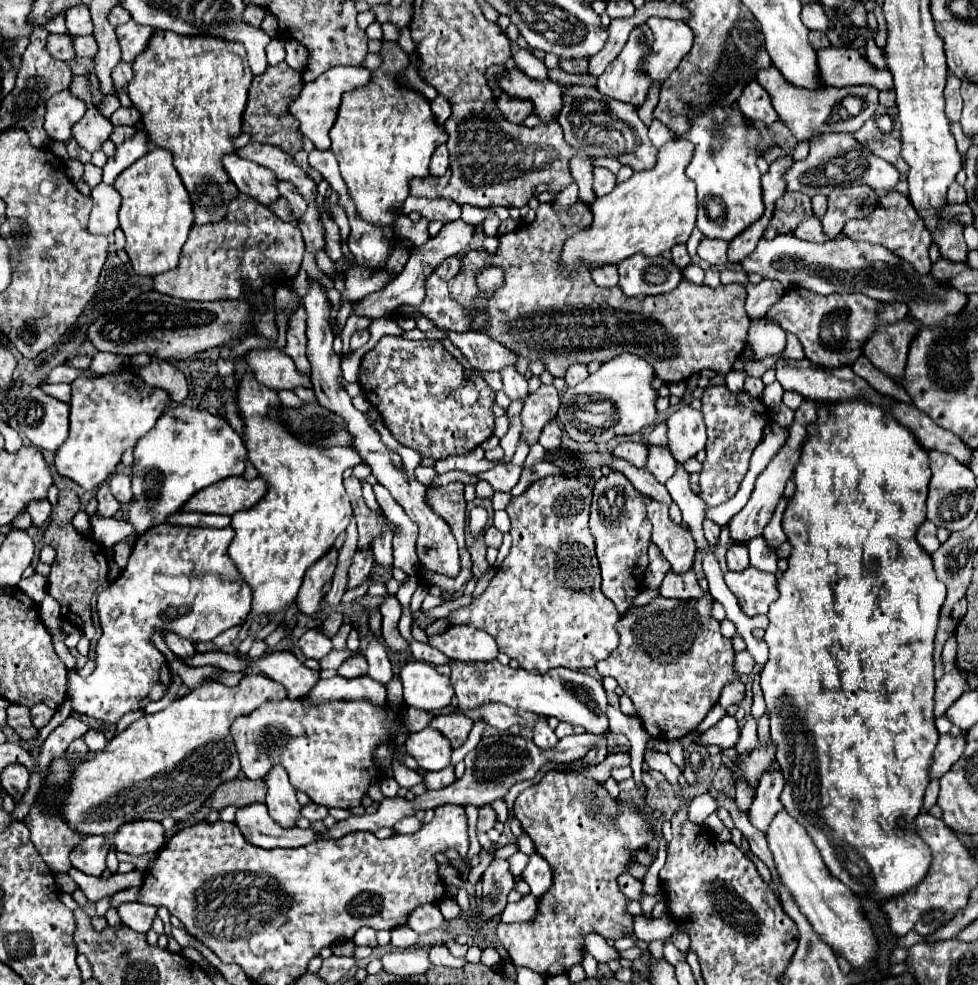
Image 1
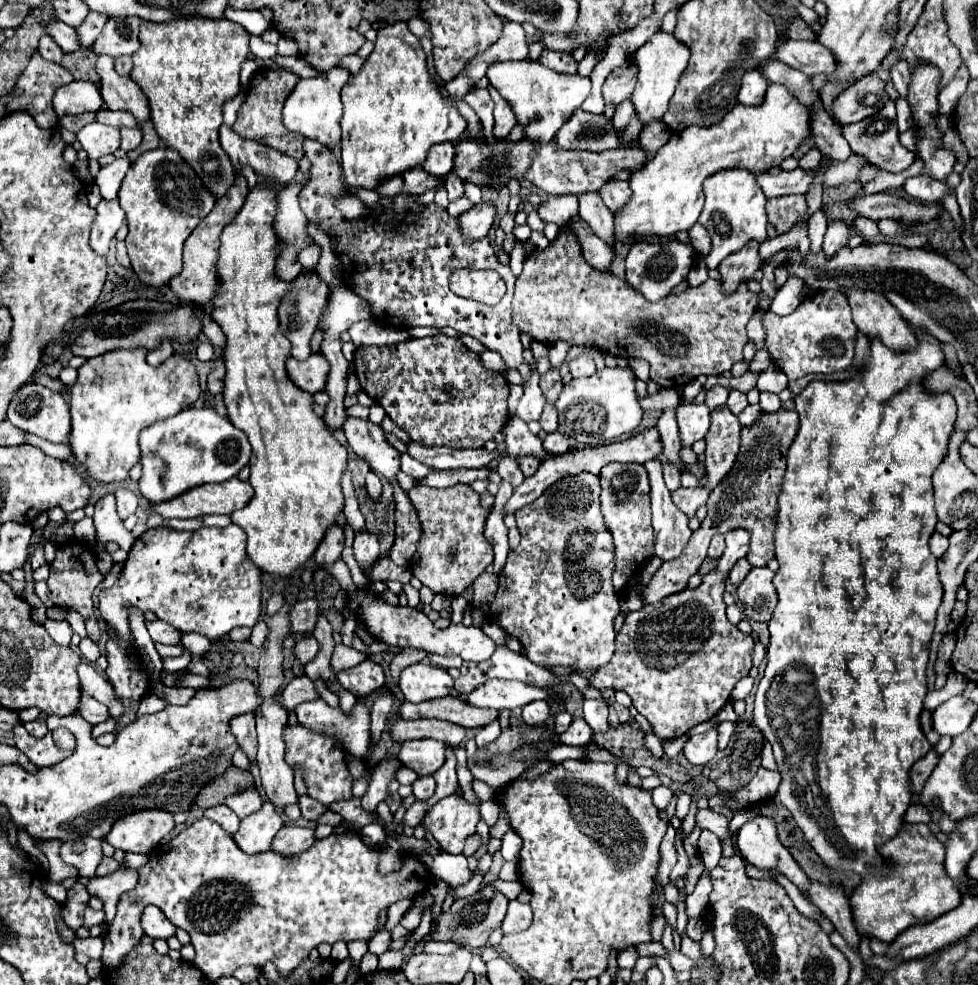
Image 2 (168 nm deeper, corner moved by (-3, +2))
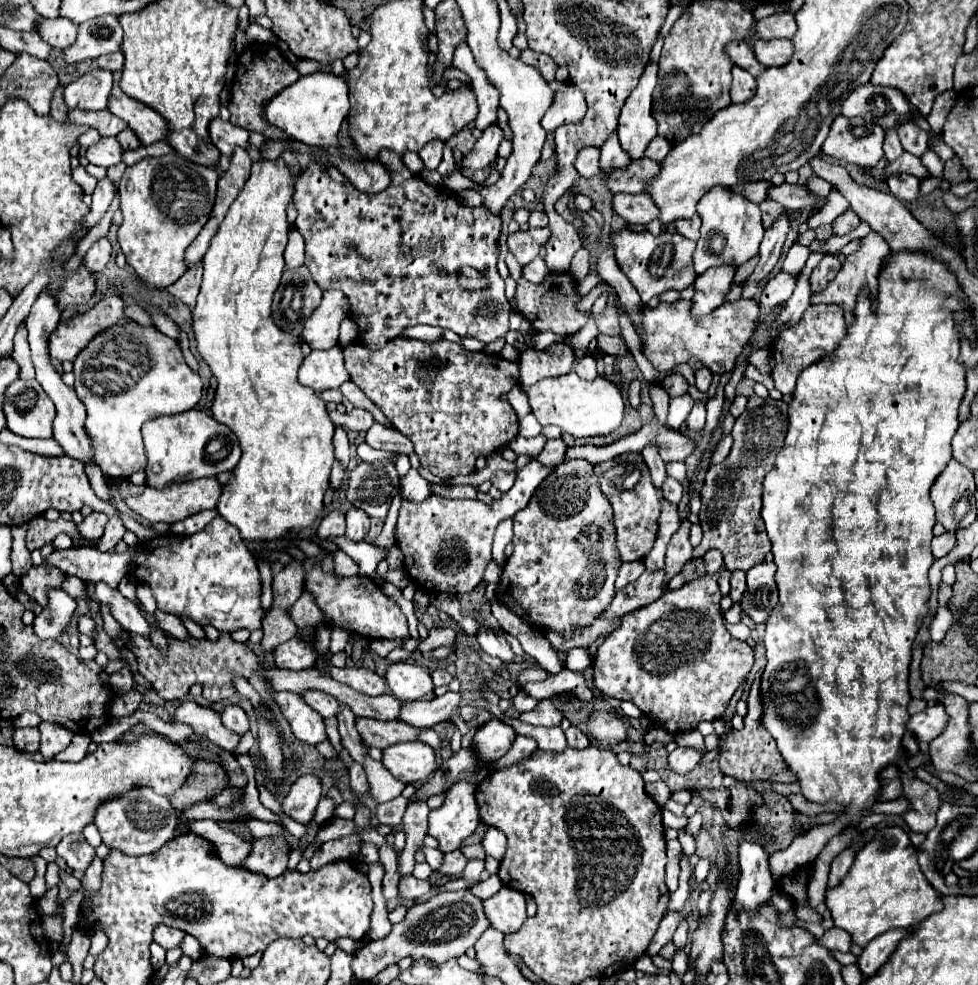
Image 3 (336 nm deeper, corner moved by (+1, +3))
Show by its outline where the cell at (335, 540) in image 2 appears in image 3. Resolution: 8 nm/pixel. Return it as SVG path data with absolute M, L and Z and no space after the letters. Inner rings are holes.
M333 509L329 515L323 517L317 535L321 539L331 539L333 535L343 535L345 533L345 513L341 509Z

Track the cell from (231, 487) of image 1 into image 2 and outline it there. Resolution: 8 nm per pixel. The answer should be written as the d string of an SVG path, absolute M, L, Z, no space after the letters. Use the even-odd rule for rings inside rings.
M231 478L223 484L205 484L193 488L191 492L167 500L155 506L155 512L163 518L197 518L207 514L233 514L235 510L247 506L253 496L249 482Z

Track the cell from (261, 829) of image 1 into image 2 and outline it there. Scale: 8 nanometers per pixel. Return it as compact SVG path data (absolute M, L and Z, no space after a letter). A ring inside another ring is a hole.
M263 800L259 810L241 820L241 826L233 834L233 838L243 852L259 854L271 850L271 842L283 826L285 822L275 806L269 800Z

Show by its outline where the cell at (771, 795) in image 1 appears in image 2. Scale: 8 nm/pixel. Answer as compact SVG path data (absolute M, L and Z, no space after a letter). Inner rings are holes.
M757 816L751 822L747 822L739 830L737 848L753 866L761 870L775 868L781 874L785 874L801 890L803 898L811 902L807 892L811 886L811 880L795 862L795 858L789 854L789 850L779 842L773 818Z

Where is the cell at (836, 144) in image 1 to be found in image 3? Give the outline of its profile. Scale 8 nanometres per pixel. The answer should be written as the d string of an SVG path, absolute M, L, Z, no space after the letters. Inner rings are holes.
M765 181L745 183L745 185L739 189L739 193L741 193L743 197L747 197L749 201L753 201L753 203L761 203L761 201L767 199L767 187L769 187L769 185L771 185L771 183L765 183Z

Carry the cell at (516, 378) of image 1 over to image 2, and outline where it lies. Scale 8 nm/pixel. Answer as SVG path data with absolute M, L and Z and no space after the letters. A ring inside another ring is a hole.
M305 140L303 150L311 160L311 178L299 192L301 210L309 220L319 222L331 236L331 248L343 264L345 284L371 304L375 320L395 328L451 326L461 334L477 338L485 348L499 352L507 368L519 368L523 362L523 346L519 330L511 322L515 276L509 266L499 262L489 240L465 240L459 232L457 220L451 218L445 208L439 208L433 202L421 206L415 196L387 198L387 202L367 218L345 220L333 206L333 198L345 194L337 158L327 146L315 140ZM457 268L499 272L507 284L503 300L497 306L487 306L477 300L455 296L449 290L449 274Z

